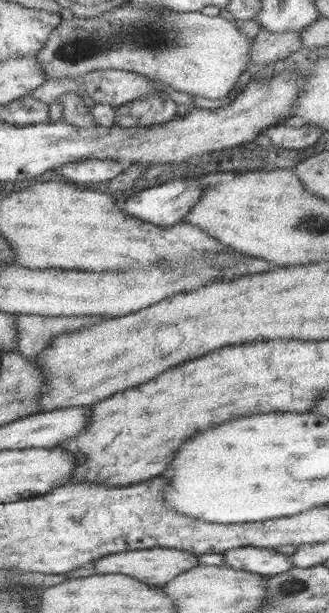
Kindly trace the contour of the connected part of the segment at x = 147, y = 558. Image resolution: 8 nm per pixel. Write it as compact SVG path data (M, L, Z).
M151 548L113 554L113 556L99 559L99 562L95 562L91 567L97 567L97 569L95 569L95 571L99 571L97 574L111 575L111 573L113 573L115 575L127 575L129 577L135 577L135 579L139 579L139 581L145 581L145 583L149 583L151 586L165 587L169 582L179 578L181 574L191 568L195 568L197 565L197 555L187 553L185 550Z

